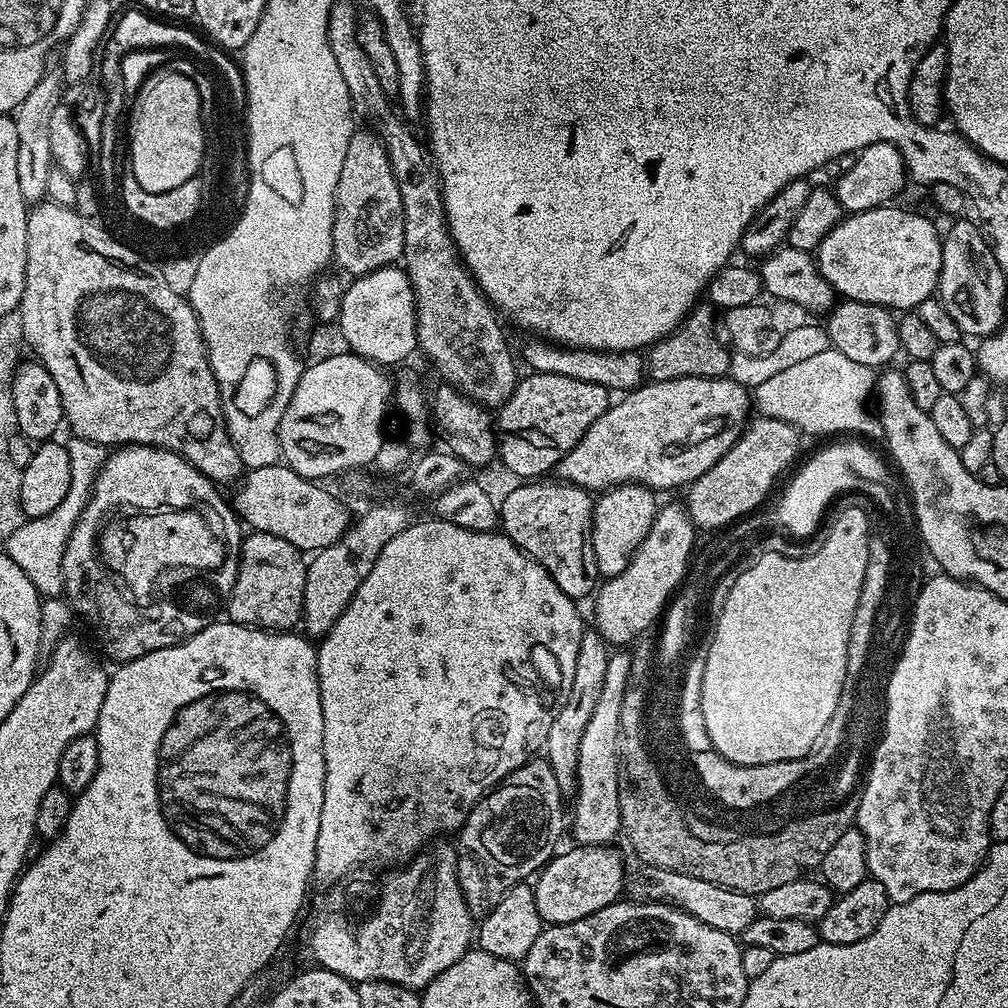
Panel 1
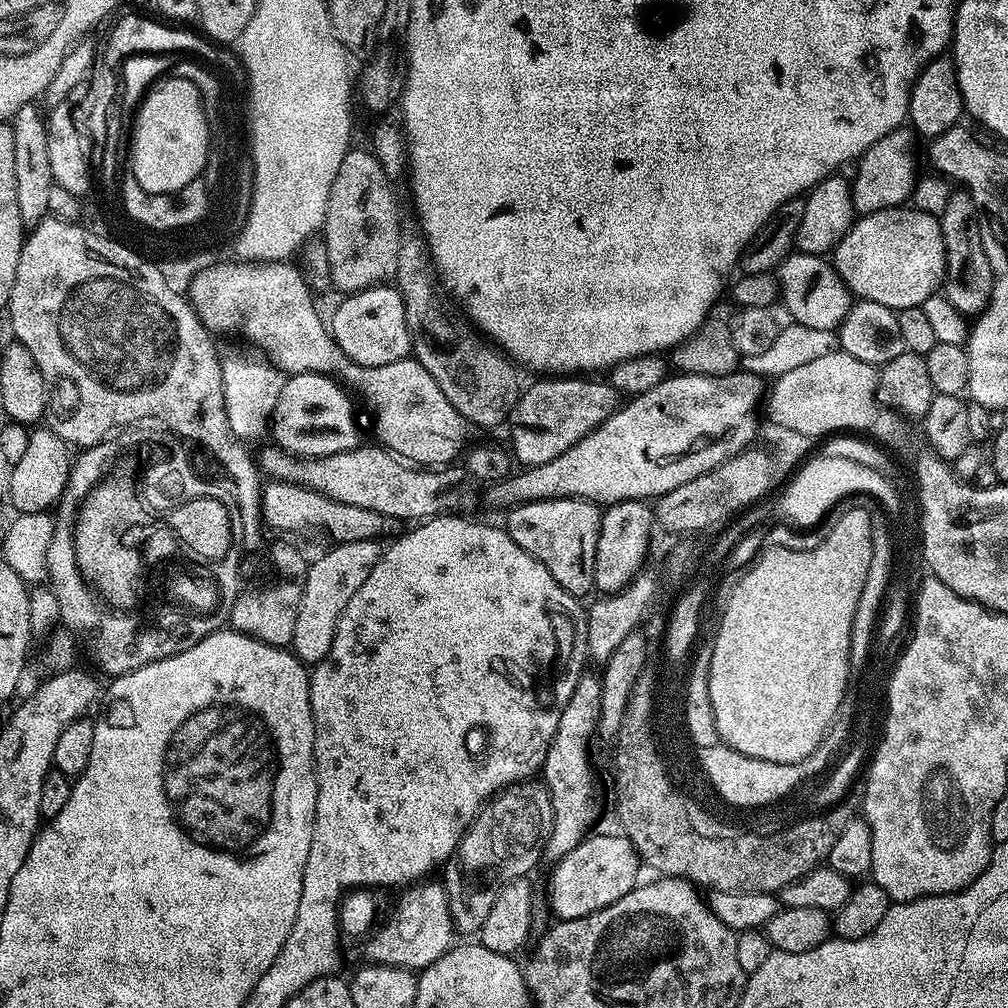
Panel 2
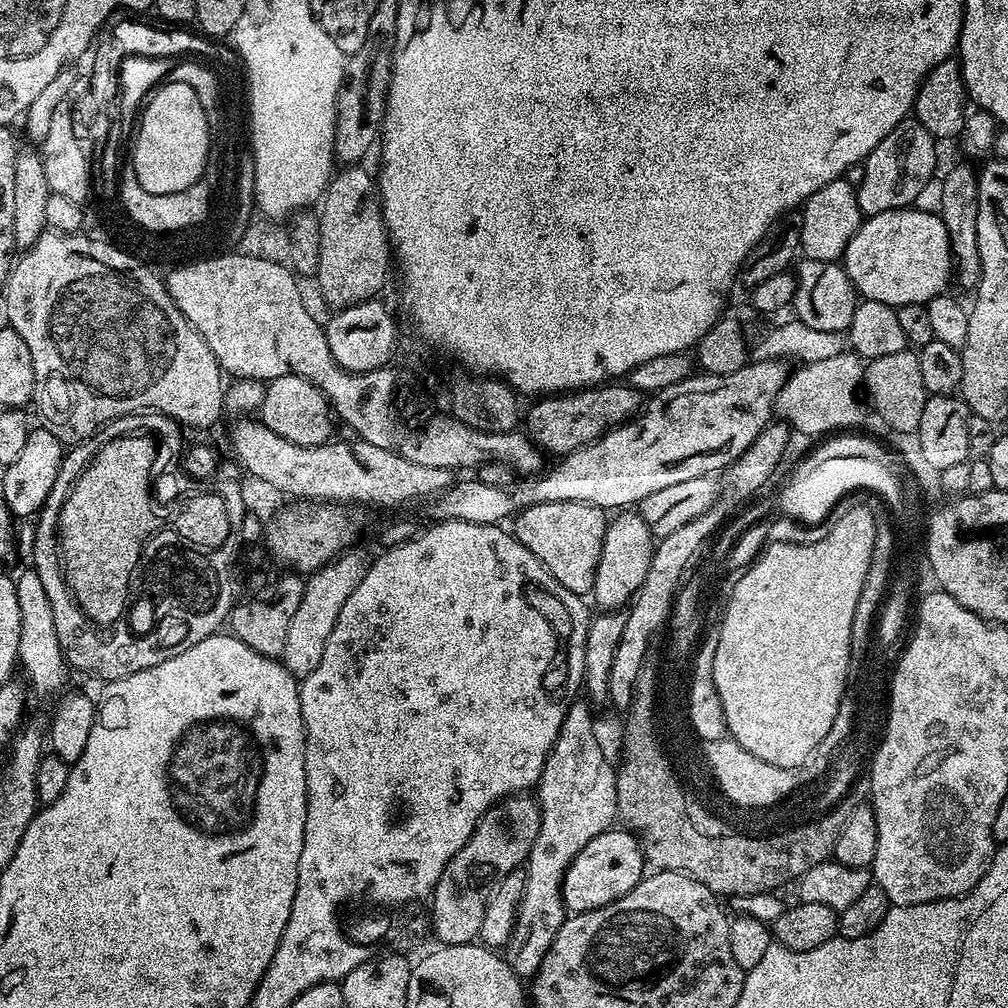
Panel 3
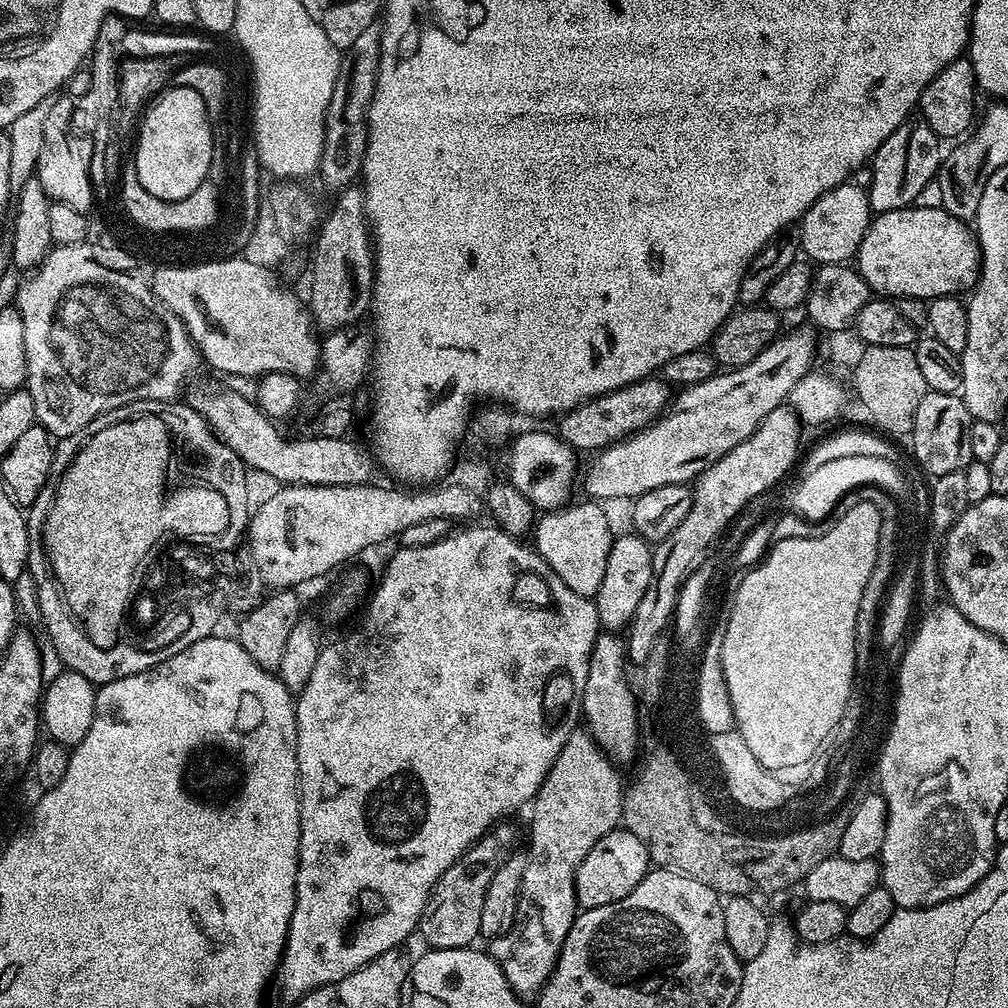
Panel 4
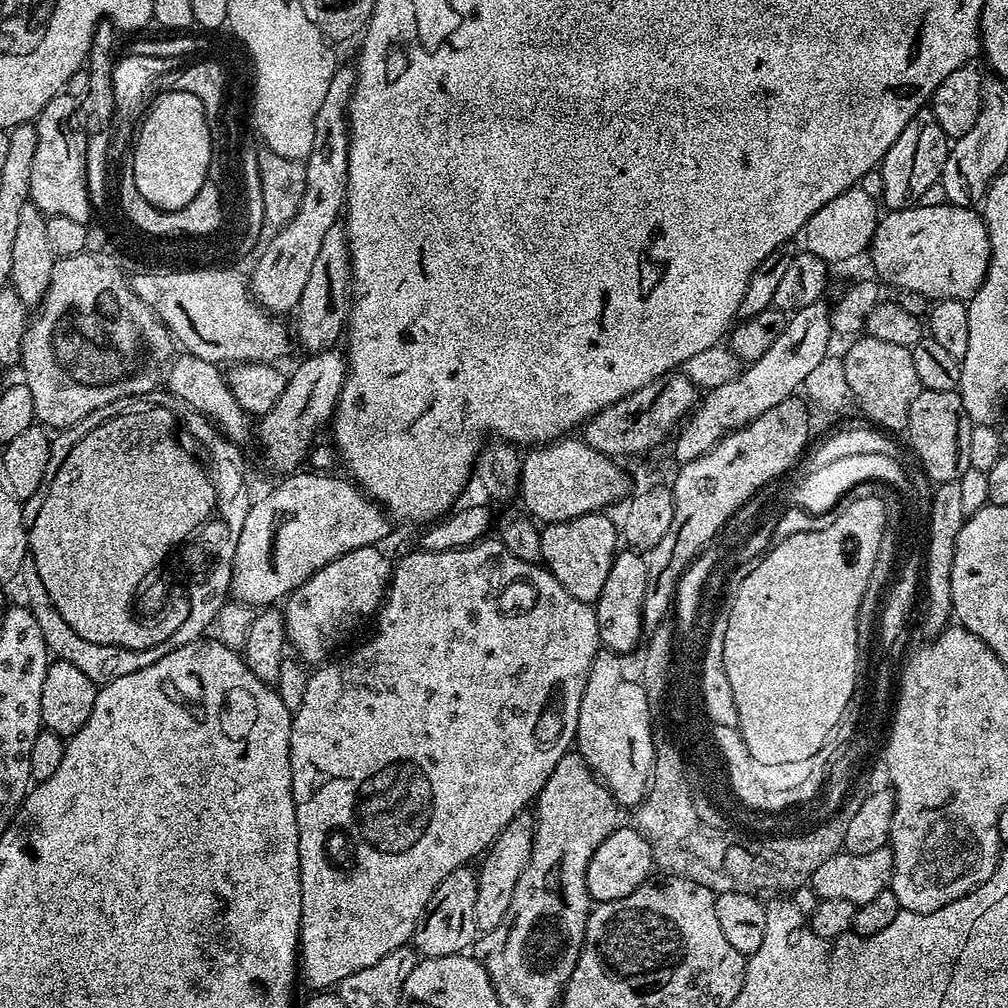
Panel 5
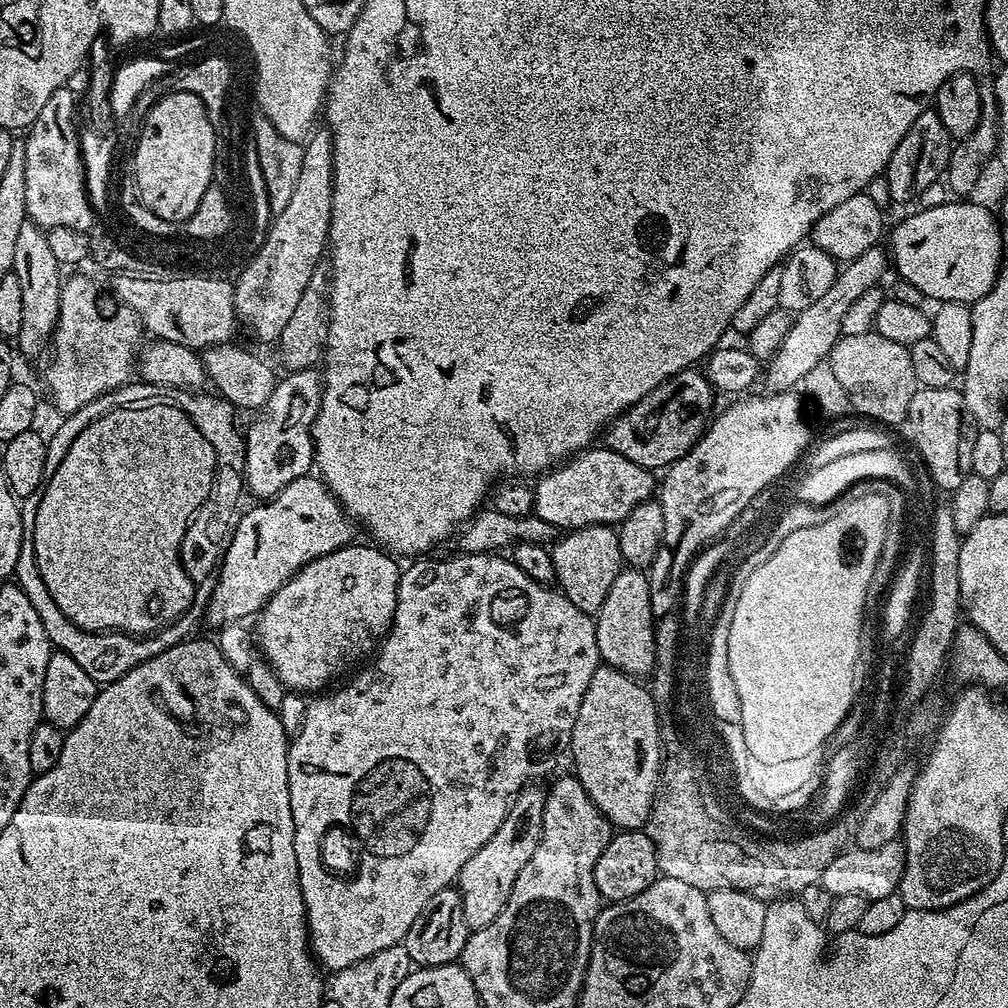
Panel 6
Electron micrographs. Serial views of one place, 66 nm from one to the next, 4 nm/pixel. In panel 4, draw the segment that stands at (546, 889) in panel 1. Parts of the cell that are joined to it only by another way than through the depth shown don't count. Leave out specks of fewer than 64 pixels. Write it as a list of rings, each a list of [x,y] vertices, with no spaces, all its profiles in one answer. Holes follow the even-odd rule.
[[[617,826],[606,838],[598,838],[594,846],[590,846],[590,854],[582,858],[582,866],[576,871],[576,902],[581,909],[597,908],[618,902],[642,882],[642,878],[650,871],[648,851],[638,838],[638,834],[629,832],[623,826]]]

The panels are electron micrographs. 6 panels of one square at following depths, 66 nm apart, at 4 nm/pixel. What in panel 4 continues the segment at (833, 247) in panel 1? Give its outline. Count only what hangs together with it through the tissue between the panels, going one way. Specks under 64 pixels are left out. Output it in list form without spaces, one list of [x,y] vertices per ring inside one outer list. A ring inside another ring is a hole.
[[[909,206],[873,215],[860,249],[856,251],[854,267],[873,293],[881,297],[909,296],[929,301],[939,296],[964,294],[975,288],[980,279],[980,257],[977,233],[965,221],[952,217],[944,208]]]

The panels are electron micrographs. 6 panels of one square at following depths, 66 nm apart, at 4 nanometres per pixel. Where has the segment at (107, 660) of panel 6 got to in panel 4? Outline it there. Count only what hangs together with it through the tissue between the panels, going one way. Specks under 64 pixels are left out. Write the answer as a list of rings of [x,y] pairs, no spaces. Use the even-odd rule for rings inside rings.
[[[43,554],[29,555],[27,571],[30,576],[32,572],[33,578],[36,579],[36,608],[40,611],[40,624],[44,627],[44,632],[48,635],[48,640],[52,643],[57,658],[64,663],[61,665],[67,671],[82,674],[82,678],[99,686],[118,682],[118,678],[126,678],[130,674],[142,674],[154,666],[166,662],[168,656],[162,652],[154,658],[126,658],[126,668],[112,668],[112,664],[106,664],[108,656],[102,656],[102,652],[93,647],[93,643],[88,641],[79,622],[74,619],[70,609],[64,605],[64,595],[60,593],[60,588],[48,567],[48,557]]]

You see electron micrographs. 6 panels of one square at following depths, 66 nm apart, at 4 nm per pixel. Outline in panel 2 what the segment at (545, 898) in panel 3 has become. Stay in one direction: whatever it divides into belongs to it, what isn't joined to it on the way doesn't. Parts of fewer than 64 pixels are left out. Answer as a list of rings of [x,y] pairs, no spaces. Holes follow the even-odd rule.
[[[582,674],[578,678],[578,686],[574,686],[574,694],[570,694],[570,702],[566,702],[566,706],[562,710],[562,714],[558,718],[558,730],[554,730],[554,738],[548,747],[548,753],[544,759],[544,766],[542,769],[542,783],[548,788],[550,794],[550,802],[552,803],[552,829],[548,831],[548,840],[544,844],[543,859],[548,862],[555,862],[561,860],[566,854],[570,854],[570,850],[574,850],[574,846],[578,846],[584,841],[585,836],[593,831],[592,823],[596,820],[596,780],[598,784],[598,776],[592,773],[592,735],[595,737],[598,732],[598,721],[600,718],[600,707],[602,706],[602,686],[600,685],[601,677],[588,676],[589,674]]]

